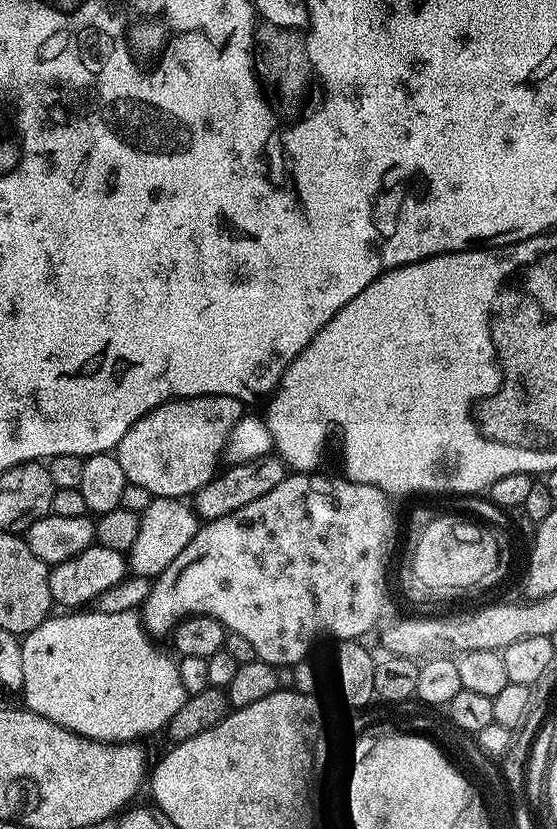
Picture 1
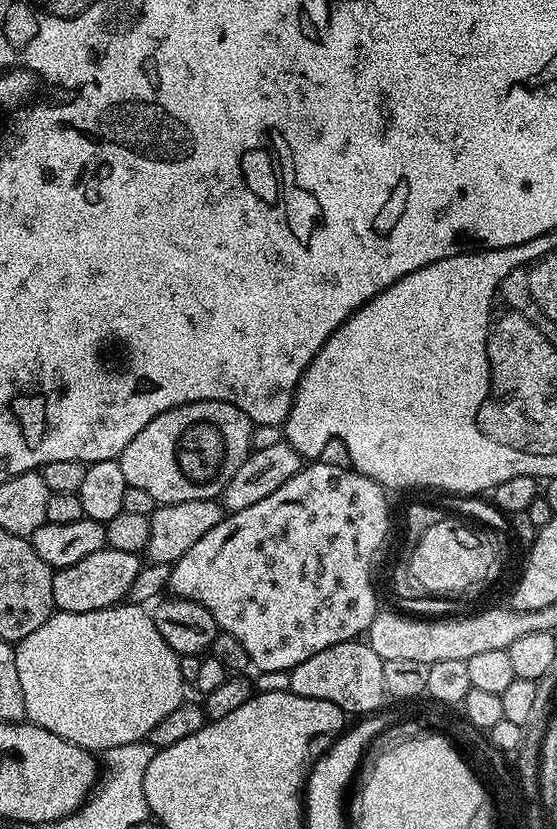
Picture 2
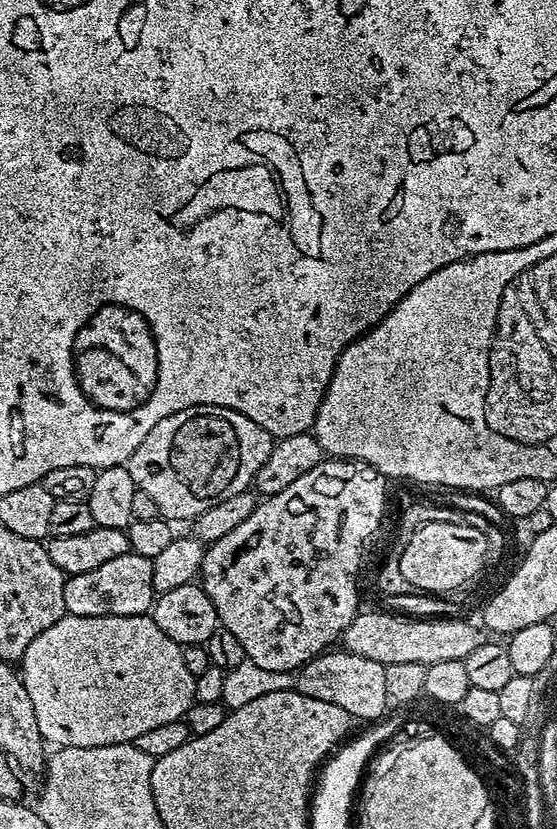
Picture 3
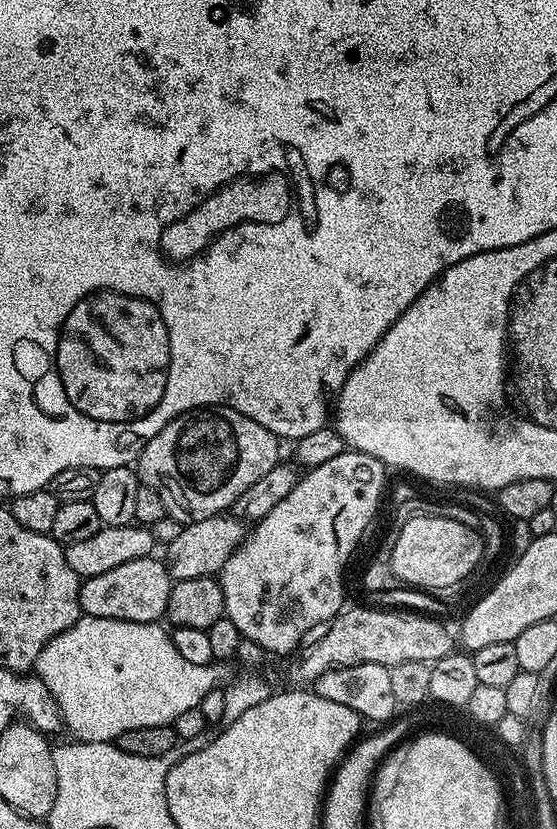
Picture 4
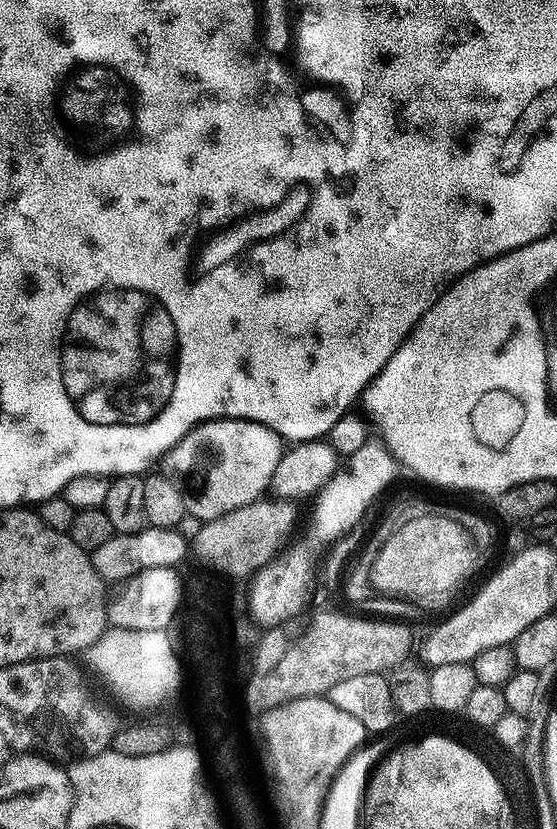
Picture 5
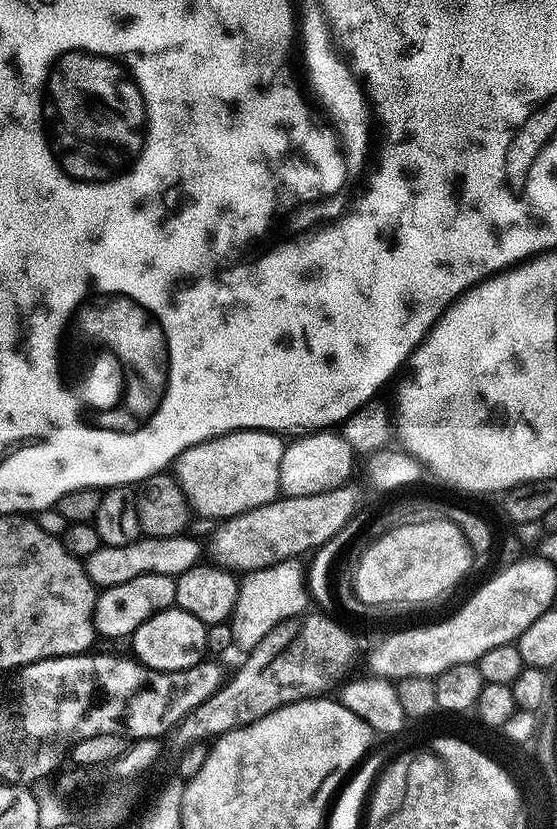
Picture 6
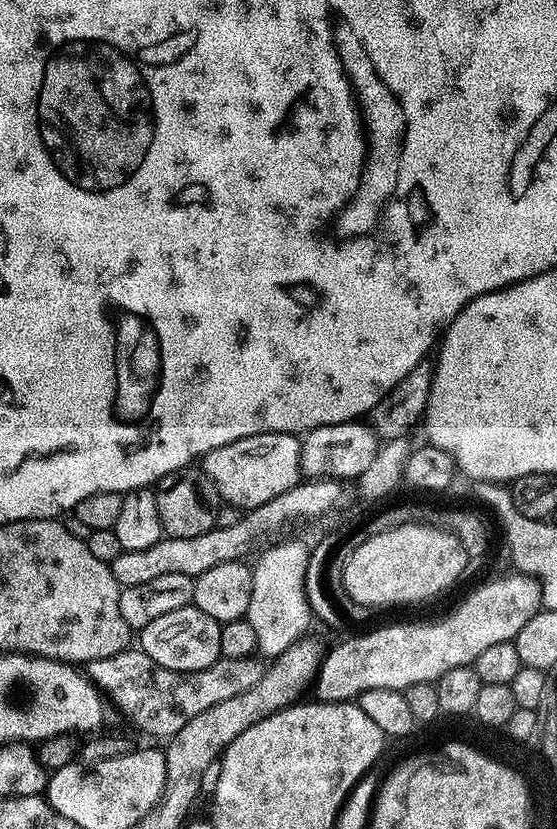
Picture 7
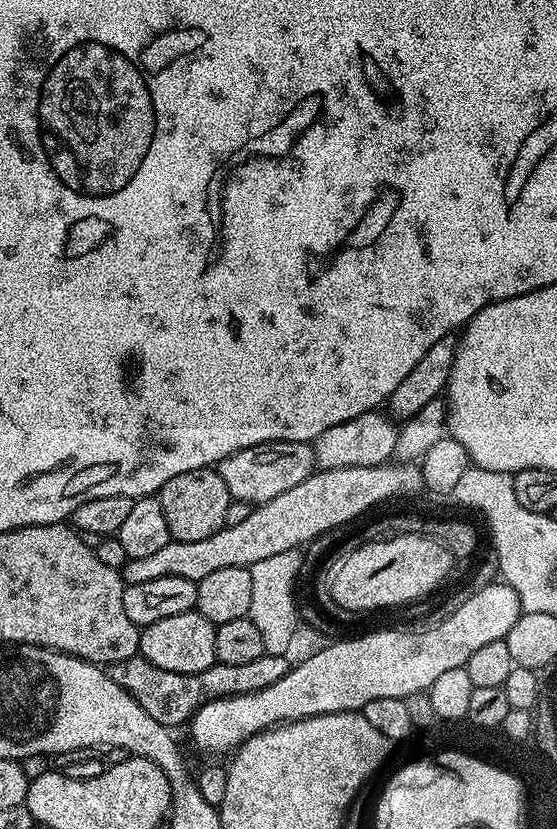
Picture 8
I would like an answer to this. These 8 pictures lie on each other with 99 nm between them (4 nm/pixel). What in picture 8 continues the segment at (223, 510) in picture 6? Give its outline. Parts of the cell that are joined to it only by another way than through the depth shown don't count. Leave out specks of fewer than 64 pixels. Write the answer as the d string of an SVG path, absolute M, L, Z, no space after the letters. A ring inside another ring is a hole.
M271 440L269 444L255 444L238 450L221 460L218 471L226 490L230 490L233 500L241 500L253 506L270 502L278 494L298 486L317 471L316 450L311 443L293 442L291 440Z

